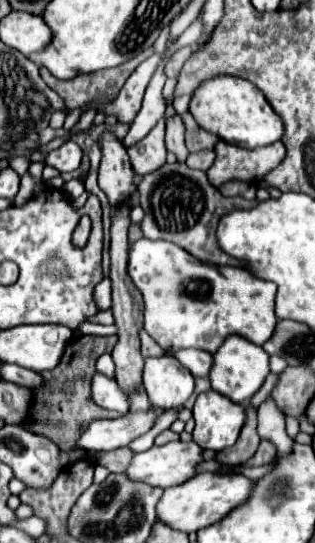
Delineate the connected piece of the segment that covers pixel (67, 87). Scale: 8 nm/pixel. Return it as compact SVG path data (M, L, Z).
M148 49L146 53L140 53L138 57L112 67L112 69L102 69L98 73L82 73L74 79L56 79L46 67L40 69L42 79L46 81L46 85L50 89L54 89L66 103L68 109L74 107L82 107L88 101L92 101L98 95L118 95L118 91L122 89L122 85L126 83L126 79L132 75L132 71L142 63L142 59L150 57L154 51Z

